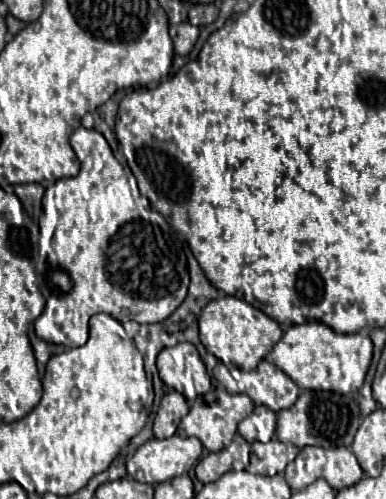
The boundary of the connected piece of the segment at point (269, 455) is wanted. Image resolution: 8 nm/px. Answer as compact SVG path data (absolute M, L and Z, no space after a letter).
M271 440L267 444L255 442L253 450L261 456L261 464L267 468L267 474L277 474L287 466L285 444L281 444L279 440Z

